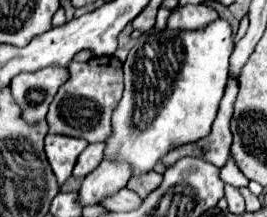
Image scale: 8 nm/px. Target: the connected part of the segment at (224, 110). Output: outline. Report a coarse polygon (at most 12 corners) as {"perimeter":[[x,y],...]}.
{"perimeter":[[228,79],[209,136],[173,150],[163,164],[199,156],[217,168],[231,146],[229,122],[239,80]]}

